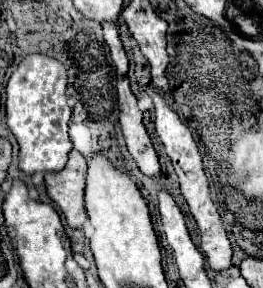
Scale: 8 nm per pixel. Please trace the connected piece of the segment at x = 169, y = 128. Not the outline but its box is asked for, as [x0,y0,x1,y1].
[148,89,232,271]

